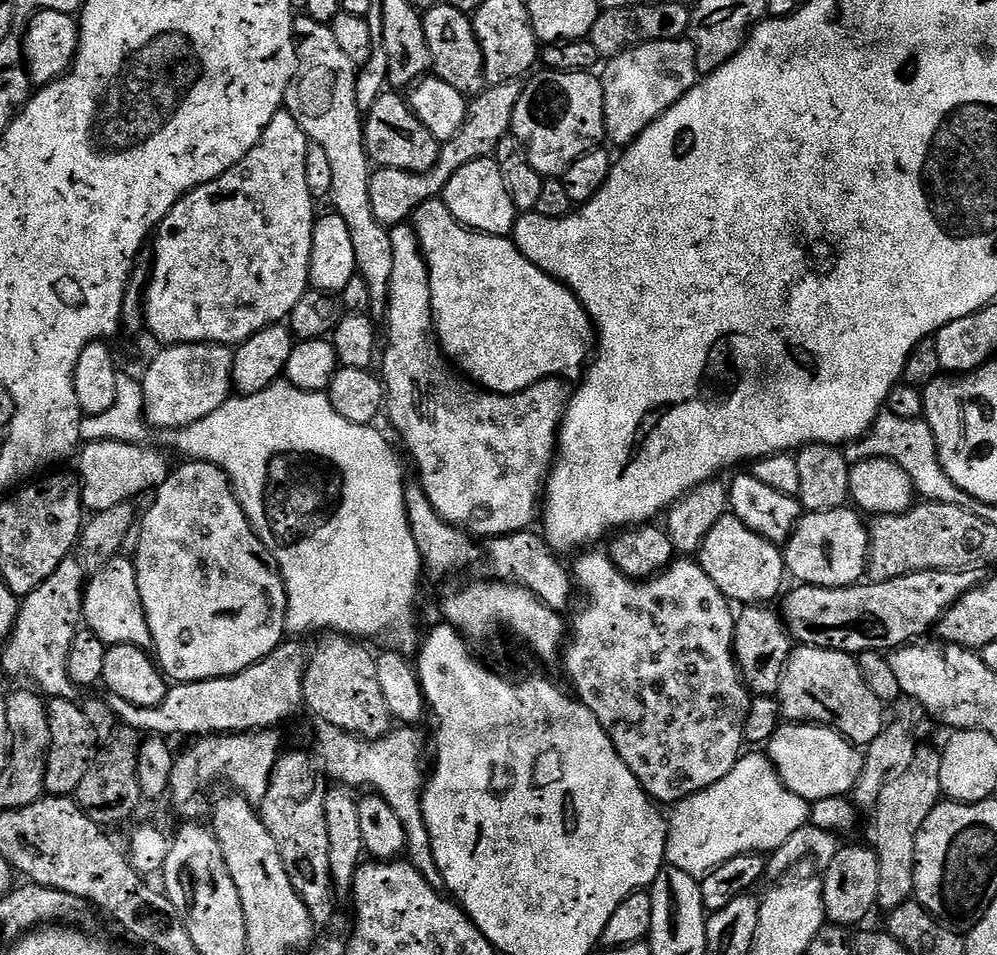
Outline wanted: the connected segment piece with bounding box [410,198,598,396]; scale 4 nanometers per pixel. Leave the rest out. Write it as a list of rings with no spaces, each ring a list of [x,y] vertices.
[[[440,198],[422,202],[422,206],[416,208],[410,223],[416,230],[420,253],[424,255],[424,260],[428,263],[428,285],[432,295],[432,321],[436,324],[436,339],[440,341],[444,355],[471,383],[483,388],[486,392],[497,392],[503,396],[509,396],[515,392],[526,390],[530,386],[534,386],[534,382],[540,382],[546,378],[555,376],[573,378],[572,376],[576,375],[579,377],[589,367],[590,357],[598,344],[598,337],[596,325],[589,318],[582,302],[578,302],[576,295],[561,280],[547,276],[542,269],[534,266],[534,262],[526,259],[516,249],[515,243],[509,237],[488,236],[485,232],[473,232],[472,229],[464,227],[450,214],[450,210]]]

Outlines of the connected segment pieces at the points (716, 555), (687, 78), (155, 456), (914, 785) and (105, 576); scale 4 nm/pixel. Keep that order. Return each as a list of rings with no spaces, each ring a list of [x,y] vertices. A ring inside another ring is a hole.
[[[725,514],[718,522],[714,522],[714,530],[706,534],[706,542],[702,542],[698,559],[709,582],[722,595],[737,600],[737,605],[760,606],[765,602],[772,602],[768,600],[774,599],[776,595],[779,597],[785,591],[783,551],[754,530],[750,530],[746,522],[739,520],[735,514]]]
[[[687,39],[638,44],[607,61],[603,68],[606,136],[619,146],[634,143],[646,126],[670,110],[670,106],[674,106],[698,83],[694,46]]]
[[[94,440],[85,443],[79,449],[80,472],[78,479],[80,482],[80,497],[84,503],[85,509],[89,513],[110,510],[110,506],[118,506],[135,501],[135,496],[140,496],[143,492],[151,493],[159,488],[162,482],[166,482],[170,471],[168,456],[164,452],[159,452],[156,448],[147,448],[147,443],[131,444],[125,440]]]
[[[917,747],[902,768],[891,773],[882,786],[880,797],[874,809],[876,815],[876,857],[878,858],[878,898],[876,908],[891,912],[913,899],[914,850],[918,830],[922,822],[941,803],[940,791],[940,752],[932,748]]]
[[[119,556],[97,569],[87,581],[84,591],[85,625],[91,629],[104,644],[137,645],[148,650],[152,648],[152,635],[146,622],[145,607],[138,592],[135,563]],[[93,576],[93,577],[92,577]]]

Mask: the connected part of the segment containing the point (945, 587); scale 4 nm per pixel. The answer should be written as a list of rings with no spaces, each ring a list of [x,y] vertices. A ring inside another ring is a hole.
[[[922,570],[881,584],[861,582],[849,588],[802,584],[783,597],[782,619],[789,636],[800,646],[853,654],[864,651],[888,654],[927,637],[924,635],[931,628],[933,631],[966,593],[981,584],[981,573],[976,570]]]

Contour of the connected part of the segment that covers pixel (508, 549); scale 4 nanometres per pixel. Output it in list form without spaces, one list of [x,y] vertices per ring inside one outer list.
[[[525,530],[521,532],[507,533],[505,536],[497,536],[489,539],[488,544],[488,568],[493,577],[510,584],[517,584],[526,590],[533,592],[550,610],[561,614],[567,613],[568,603],[574,593],[574,577],[566,567],[559,555],[552,551],[547,540],[539,531]]]

